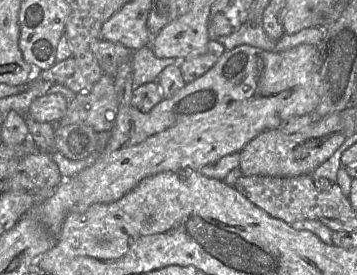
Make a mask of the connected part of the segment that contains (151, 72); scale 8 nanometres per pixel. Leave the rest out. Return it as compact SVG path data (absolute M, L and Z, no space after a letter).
M150 46L132 50L133 90L142 84L156 82L162 70L169 65L179 66L178 58L158 58Z

